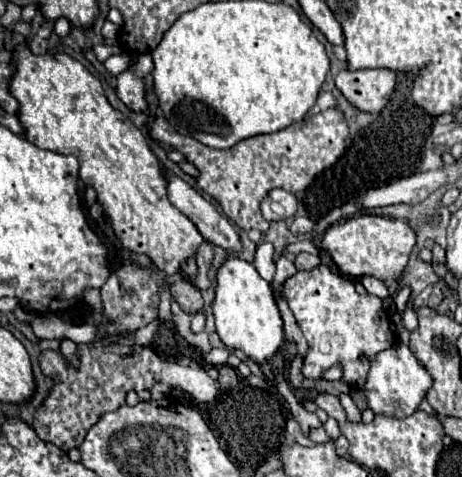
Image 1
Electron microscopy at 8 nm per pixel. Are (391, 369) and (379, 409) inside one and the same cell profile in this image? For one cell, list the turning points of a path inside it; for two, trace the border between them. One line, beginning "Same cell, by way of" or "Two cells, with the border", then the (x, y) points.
Same cell, by way of (379, 379), (386, 403)

